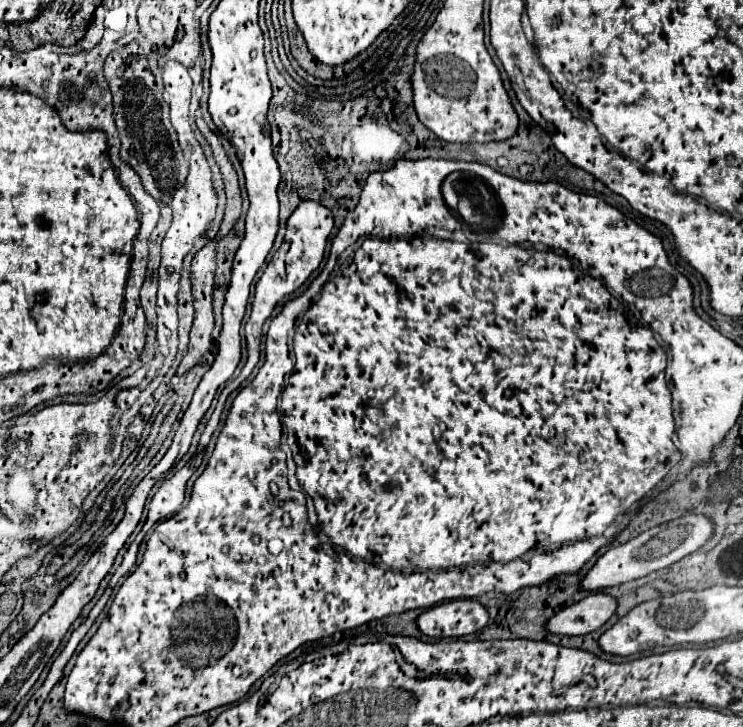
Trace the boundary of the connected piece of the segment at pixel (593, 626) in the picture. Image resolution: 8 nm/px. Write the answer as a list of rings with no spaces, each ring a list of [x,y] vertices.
[[[596,592],[554,614],[546,622],[546,630],[558,636],[584,636],[606,624],[614,610],[616,600],[608,594]]]

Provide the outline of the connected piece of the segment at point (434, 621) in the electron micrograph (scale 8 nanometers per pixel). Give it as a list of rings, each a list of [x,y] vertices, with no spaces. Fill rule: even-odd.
[[[452,600],[434,610],[422,612],[416,618],[418,630],[428,638],[462,638],[482,630],[488,622],[488,612],[478,600]]]

